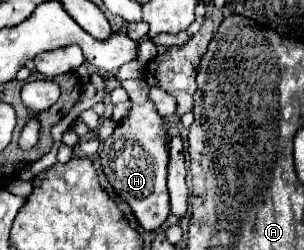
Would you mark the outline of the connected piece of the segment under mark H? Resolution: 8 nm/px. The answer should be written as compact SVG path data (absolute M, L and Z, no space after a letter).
M128 79L122 81L126 89L132 109L118 123L114 133L102 143L100 161L102 169L112 183L114 191L134 209L136 219L146 231L158 231L170 215L168 201L168 125L164 117L158 115L154 103L148 99L148 83L144 79Z

